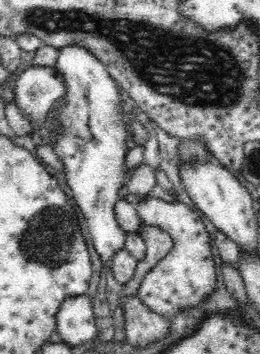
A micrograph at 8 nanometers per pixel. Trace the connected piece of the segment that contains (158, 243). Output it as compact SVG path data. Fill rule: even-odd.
M146 228L140 237L145 242L146 255L139 260L136 273L134 273L135 277L128 284L122 285L123 288L119 294L136 294L145 273L174 248L172 237L158 228Z

